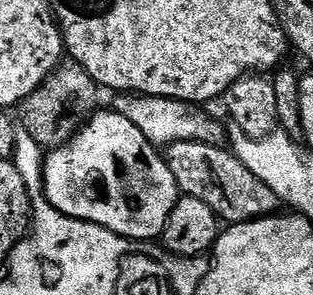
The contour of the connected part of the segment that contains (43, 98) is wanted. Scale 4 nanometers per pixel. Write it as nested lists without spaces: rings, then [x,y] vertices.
[[[71,60],[61,61],[60,65],[56,67],[52,73],[40,87],[38,87],[32,95],[29,96],[25,102],[20,103],[18,107],[18,122],[24,130],[43,148],[55,148],[66,145],[71,138],[76,134],[76,131],[97,113],[98,105],[96,101],[99,100],[101,91],[96,85],[96,81],[90,76],[90,72],[86,72],[86,68],[82,68],[82,64]]]

